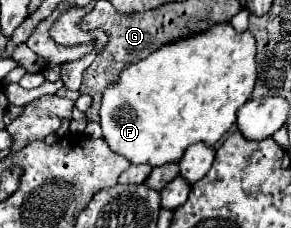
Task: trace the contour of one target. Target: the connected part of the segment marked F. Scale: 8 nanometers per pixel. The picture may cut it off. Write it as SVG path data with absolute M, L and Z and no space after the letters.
M226 22L226 24L212 24L206 32L198 32L198 34L192 34L192 36L188 36L188 38L182 38L182 40L178 40L178 42L164 44L162 48L154 50L154 52L152 52L150 56L146 56L144 60L140 60L140 62L136 62L136 64L130 64L130 66L122 72L120 80L118 80L116 84L112 84L112 86L106 88L106 92L104 92L104 96L102 96L102 118L100 118L100 120L102 120L102 122L100 122L100 126L102 126L102 136L104 136L104 140L108 142L108 146L110 146L116 154L128 158L132 164L162 166L162 164L168 164L168 162L178 162L178 160L182 158L182 152L186 152L186 148L188 148L190 144L202 140L202 142L206 142L208 146L214 146L214 144L218 144L218 142L222 140L222 136L236 124L236 112L238 112L238 108L240 108L246 100L250 100L252 90L254 90L254 84L256 84L256 40L254 40L252 32L250 32L250 30L246 30L246 32L236 32L230 22Z

